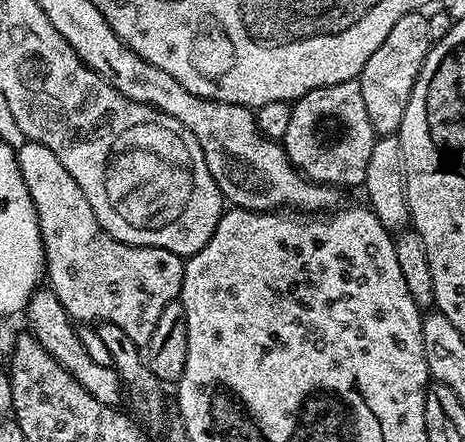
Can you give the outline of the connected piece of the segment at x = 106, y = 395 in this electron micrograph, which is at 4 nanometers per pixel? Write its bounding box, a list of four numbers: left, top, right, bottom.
[24,287,118,404]

